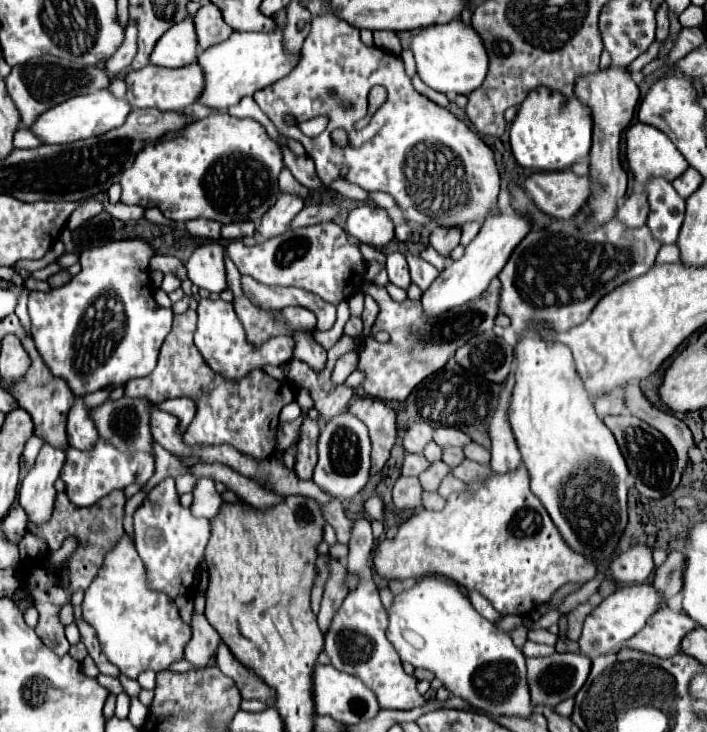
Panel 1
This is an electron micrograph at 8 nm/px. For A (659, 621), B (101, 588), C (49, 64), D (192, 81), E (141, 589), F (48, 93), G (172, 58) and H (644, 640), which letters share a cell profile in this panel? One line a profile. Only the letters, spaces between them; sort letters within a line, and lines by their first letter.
A H
B E
C F
D
G

